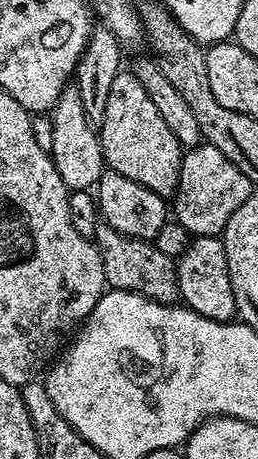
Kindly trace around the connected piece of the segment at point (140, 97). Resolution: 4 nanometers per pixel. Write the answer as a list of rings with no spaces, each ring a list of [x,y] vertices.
[[[133,71],[118,72],[112,82],[108,106],[104,106],[100,139],[105,167],[109,171],[124,174],[124,178],[132,178],[132,182],[140,182],[140,186],[148,186],[148,190],[156,194],[173,197],[178,189],[184,149],[176,142],[172,130],[168,130],[164,118],[160,118],[160,110],[149,100]]]

